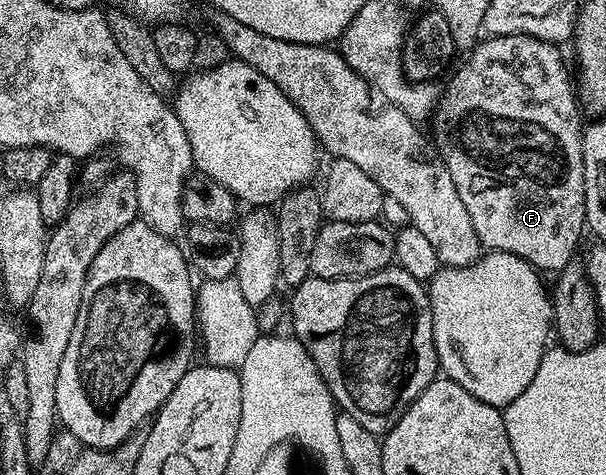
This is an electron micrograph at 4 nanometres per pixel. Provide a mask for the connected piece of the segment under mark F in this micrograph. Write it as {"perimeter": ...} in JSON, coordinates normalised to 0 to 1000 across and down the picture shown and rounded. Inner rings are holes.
{"perimeter":[[[814,74],[799,80],[790,86],[782,101],[779,101],[771,124],[759,141],[757,152],[744,166],[744,177],[739,179],[736,192],[729,194],[729,200],[723,206],[721,223],[715,234],[715,261],[718,259],[718,284],[721,288],[721,301],[724,305],[723,333],[728,337],[733,352],[738,354],[741,373],[748,373],[748,389],[754,389],[754,406],[761,406],[761,423],[767,432],[767,442],[774,446],[774,465],[781,465],[781,482],[787,486],[787,499],[792,514],[799,522],[814,528],[832,528],[833,533],[847,533],[853,541],[860,541],[866,552],[876,556],[884,571],[891,575],[921,575],[929,568],[931,562],[944,560],[946,547],[942,545],[949,537],[949,518],[955,512],[955,501],[960,499],[962,486],[965,495],[965,472],[969,467],[969,442],[965,440],[965,381],[962,379],[962,272],[964,261],[955,259],[955,242],[959,244],[959,227],[955,223],[955,211],[952,206],[950,185],[946,181],[946,158],[936,152],[936,141],[929,135],[929,116],[922,109],[924,101],[913,91],[901,91],[898,82],[888,82],[878,74]]]}

